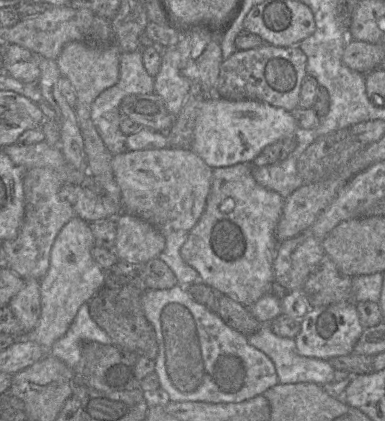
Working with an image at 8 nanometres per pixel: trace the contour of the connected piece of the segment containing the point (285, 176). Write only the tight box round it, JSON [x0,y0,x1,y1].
[252,147,304,198]

